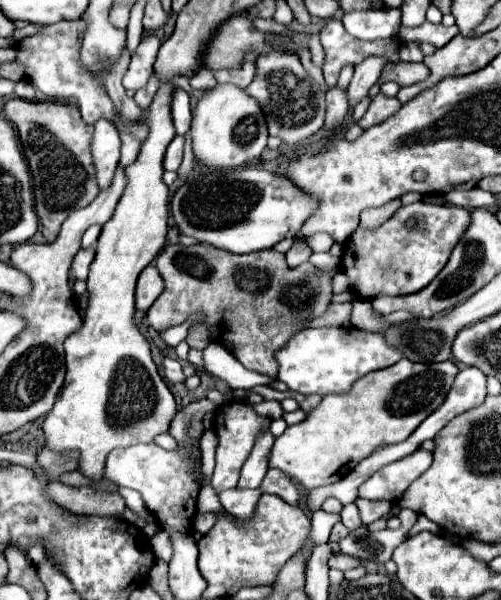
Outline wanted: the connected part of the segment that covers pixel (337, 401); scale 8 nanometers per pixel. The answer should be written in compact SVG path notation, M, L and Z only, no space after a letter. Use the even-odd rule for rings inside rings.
M406 358L396 362L394 366L388 366L384 370L370 372L368 376L362 376L352 384L350 392L346 394L328 394L322 398L322 402L308 412L306 420L300 424L288 426L280 438L274 440L272 452L268 454L268 466L278 468L284 472L290 480L296 480L306 490L328 486L340 480L340 476L346 476L360 460L368 458L376 448L382 448L384 444L396 444L406 440L418 424L434 412L434 408L440 406L440 402L446 398L454 376L458 374L458 368L454 362L438 362L438 364L416 364Z

